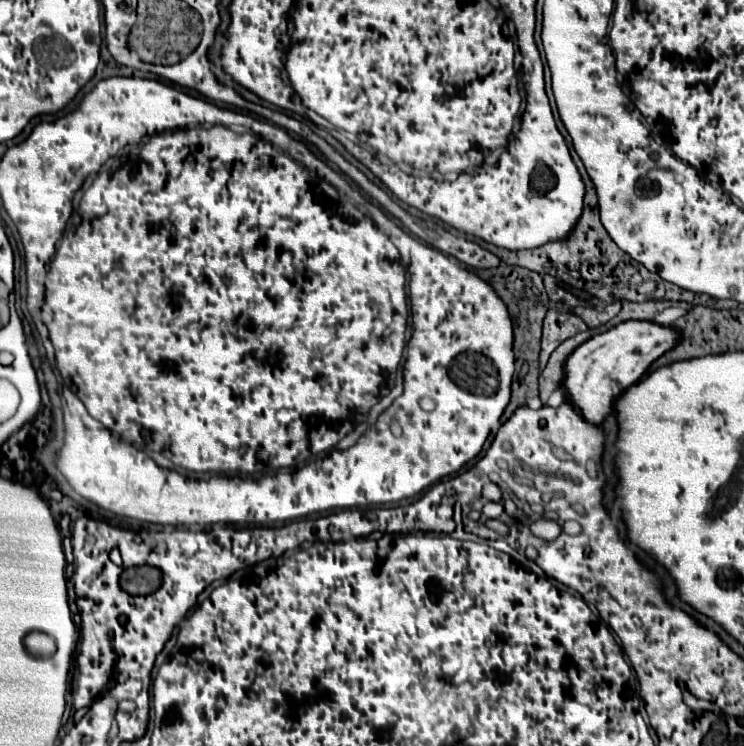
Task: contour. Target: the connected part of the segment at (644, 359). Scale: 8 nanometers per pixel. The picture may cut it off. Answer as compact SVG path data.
M622 322L608 332L596 334L582 342L564 364L562 386L566 388L566 400L578 408L578 412L590 422L600 424L610 412L614 400L632 384L636 384L650 364L676 344L678 336L672 328L652 322Z

